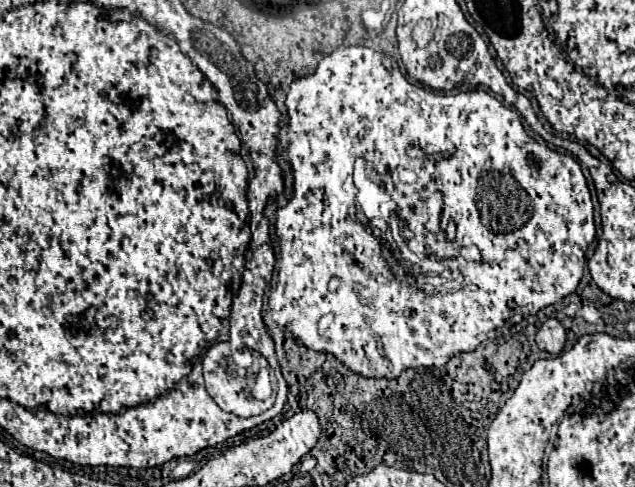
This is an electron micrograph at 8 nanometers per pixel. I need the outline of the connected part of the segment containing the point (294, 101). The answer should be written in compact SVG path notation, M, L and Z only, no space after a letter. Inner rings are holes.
M339 46L333 54L325 56L319 62L315 74L299 78L299 80L295 80L291 84L291 90L287 94L285 104L287 104L287 112L289 112L287 156L289 156L293 176L295 176L295 184L293 184L295 190L293 190L293 198L289 200L289 204L275 212L275 228L277 228L277 236L281 240L281 268L279 268L279 282L277 282L279 286L275 286L275 290L271 290L271 296L269 296L269 316L273 318L275 324L289 328L293 332L295 340L299 340L307 348L313 348L317 352L329 352L335 358L339 358L347 368L351 368L353 372L359 372L361 376L367 376L367 378L397 378L403 370L415 368L415 366L425 366L425 368L437 366L437 368L443 370L445 362L451 356L455 356L459 352L475 350L481 342L485 342L489 338L489 332L497 330L511 316L509 302L517 302L519 306L529 306L529 312L537 314L541 308L545 308L549 304L555 304L561 298L575 292L575 288L577 288L577 284L579 284L579 280L583 276L583 268L585 268L585 250L593 242L596 235L594 208L587 180L585 180L585 176L581 172L581 166L577 164L577 160L573 156L561 154L557 150L551 150L551 148L535 142L525 132L525 128L523 128L521 120L519 120L519 114L515 110L507 108L503 102L495 100L491 94L481 92L481 90L477 90L477 92L459 92L455 96L427 92L427 90L423 90L423 88L417 87L413 83L409 84L407 78L399 72L397 62L391 60L389 56L385 56L381 52L375 52L375 50L367 48L367 46ZM409 146L419 146L427 154L443 154L445 158L441 158L439 162L431 162L427 158L412 159L406 154L406 149ZM360 155L363 155L368 161L366 173L373 180L378 179L380 175L394 175L398 167L415 172L417 182L409 184L409 186L415 186L415 202L419 202L419 212L425 212L427 198L435 192L435 188L439 188L441 194L443 194L443 202L445 202L445 206L441 210L441 228L445 230L447 220L453 218L455 224L457 224L457 234L455 234L453 244L457 244L457 248L471 246L471 244L477 246L481 250L481 254L483 254L483 262L467 262L467 270L457 266L457 270L453 270L453 272L455 272L455 278L459 278L459 280L451 280L447 286L435 288L433 292L413 288L411 284L405 284L403 280L395 278L395 274L391 272L387 260L383 258L381 242L379 242L379 238L373 236L374 229L367 226L364 215L362 219L359 219L355 214L349 214L349 211L356 211L356 195L358 193L355 184L351 182L351 162L355 162L355 159ZM499 170L503 170L503 174L509 174L509 176L499 178ZM331 276L341 278L341 288L337 292L327 290L327 282L331 280Z

